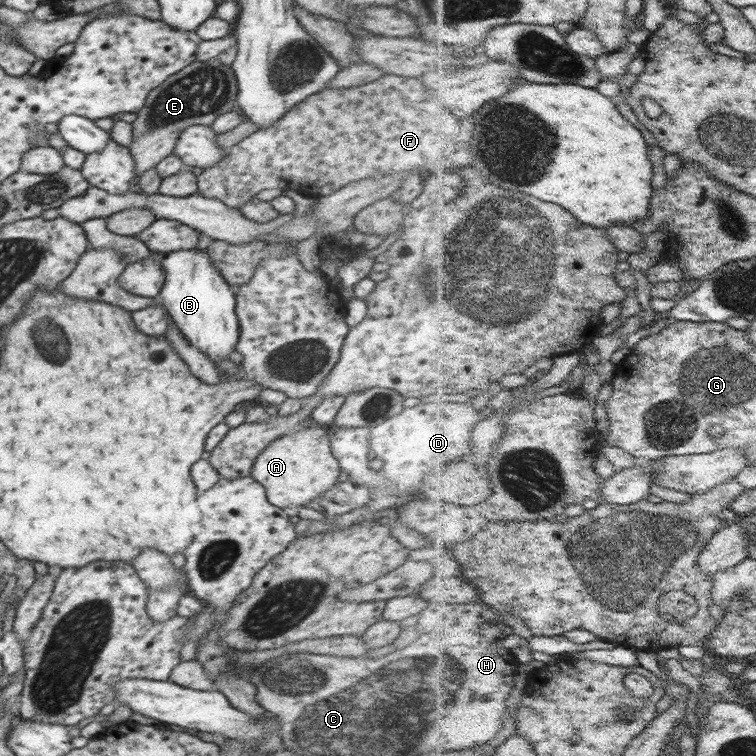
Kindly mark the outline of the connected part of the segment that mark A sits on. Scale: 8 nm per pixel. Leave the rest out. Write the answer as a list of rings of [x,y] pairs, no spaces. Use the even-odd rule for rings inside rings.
[[[313,423],[297,427],[297,430],[282,434],[273,440],[257,457],[254,462],[250,477],[265,488],[267,500],[277,508],[285,509],[292,505],[304,507],[314,498],[326,493],[330,487],[337,484],[341,474],[339,462],[331,451],[331,429]]]

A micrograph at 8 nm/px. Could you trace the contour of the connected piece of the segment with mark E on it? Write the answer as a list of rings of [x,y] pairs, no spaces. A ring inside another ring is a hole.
[[[218,58],[208,62],[190,64],[186,69],[169,76],[160,86],[153,88],[146,97],[144,106],[136,113],[136,120],[132,122],[134,140],[130,143],[129,151],[135,162],[135,171],[138,175],[155,168],[155,166],[170,156],[180,134],[190,126],[210,125],[217,116],[239,111],[237,108],[238,89],[235,87],[236,77],[230,65],[224,65]]]

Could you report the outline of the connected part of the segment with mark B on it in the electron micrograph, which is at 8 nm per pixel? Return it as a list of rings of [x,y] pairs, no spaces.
[[[201,241],[196,248],[165,253],[161,267],[166,280],[158,300],[189,343],[217,366],[218,361],[229,360],[228,354],[235,350],[240,331],[235,313],[235,289],[218,274],[207,247],[208,244]]]

